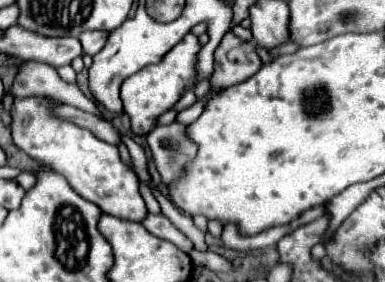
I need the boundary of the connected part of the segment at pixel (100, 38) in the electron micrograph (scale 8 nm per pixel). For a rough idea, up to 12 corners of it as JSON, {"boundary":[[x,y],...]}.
{"boundary":[[105,30],[79,36],[83,52],[95,56],[107,42]]}

